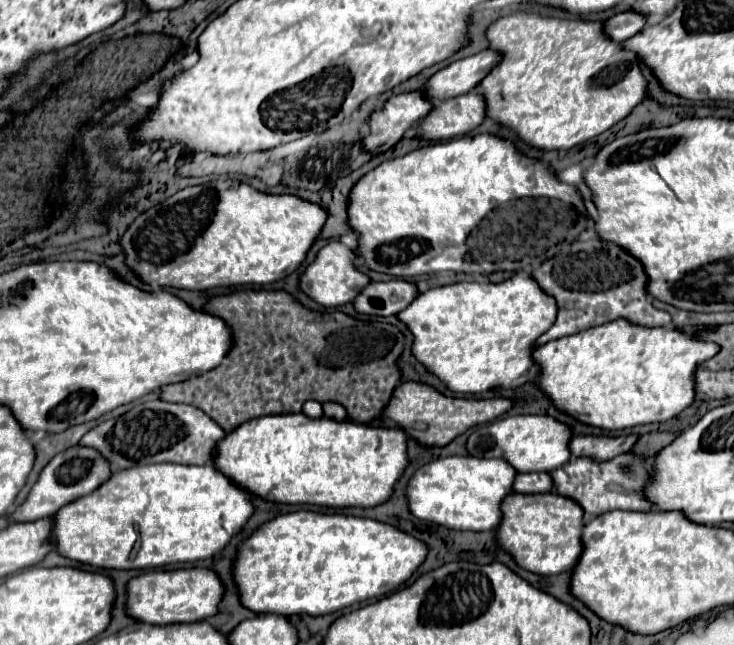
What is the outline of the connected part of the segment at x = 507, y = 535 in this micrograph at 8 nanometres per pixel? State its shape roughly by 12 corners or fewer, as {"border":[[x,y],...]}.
{"border":[[510,494],[498,542],[536,574],[574,570],[584,510]]}

